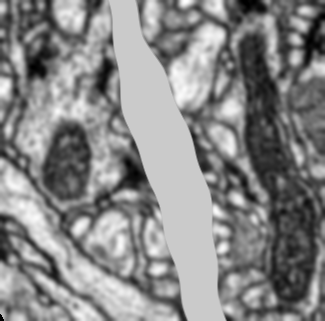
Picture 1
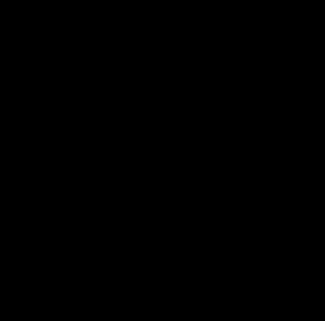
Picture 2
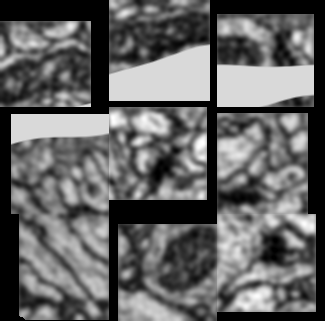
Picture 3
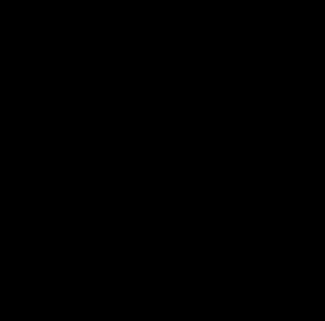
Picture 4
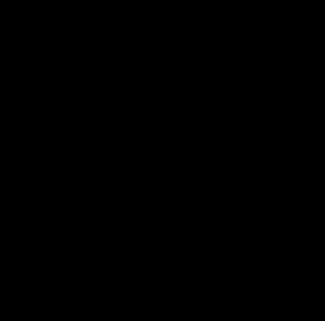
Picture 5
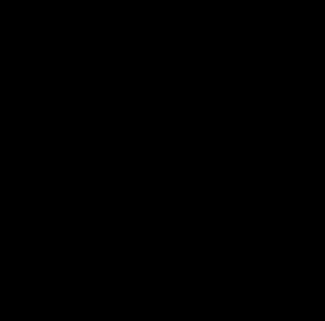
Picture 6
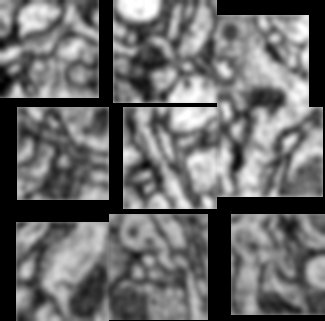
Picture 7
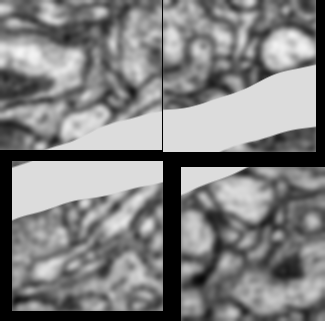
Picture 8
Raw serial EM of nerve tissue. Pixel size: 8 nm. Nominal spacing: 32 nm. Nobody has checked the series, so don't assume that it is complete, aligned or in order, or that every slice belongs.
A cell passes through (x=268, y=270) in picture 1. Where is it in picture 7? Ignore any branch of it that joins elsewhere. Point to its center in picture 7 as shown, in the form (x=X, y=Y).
(x=276, y=105)

